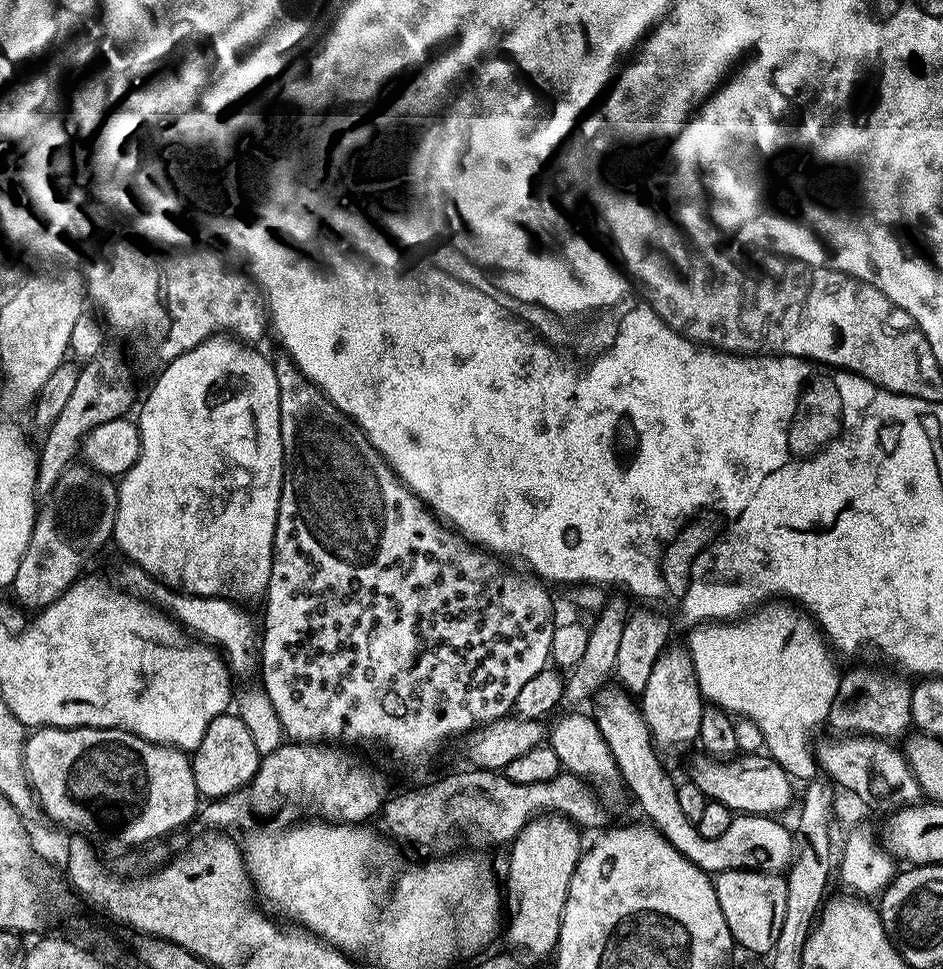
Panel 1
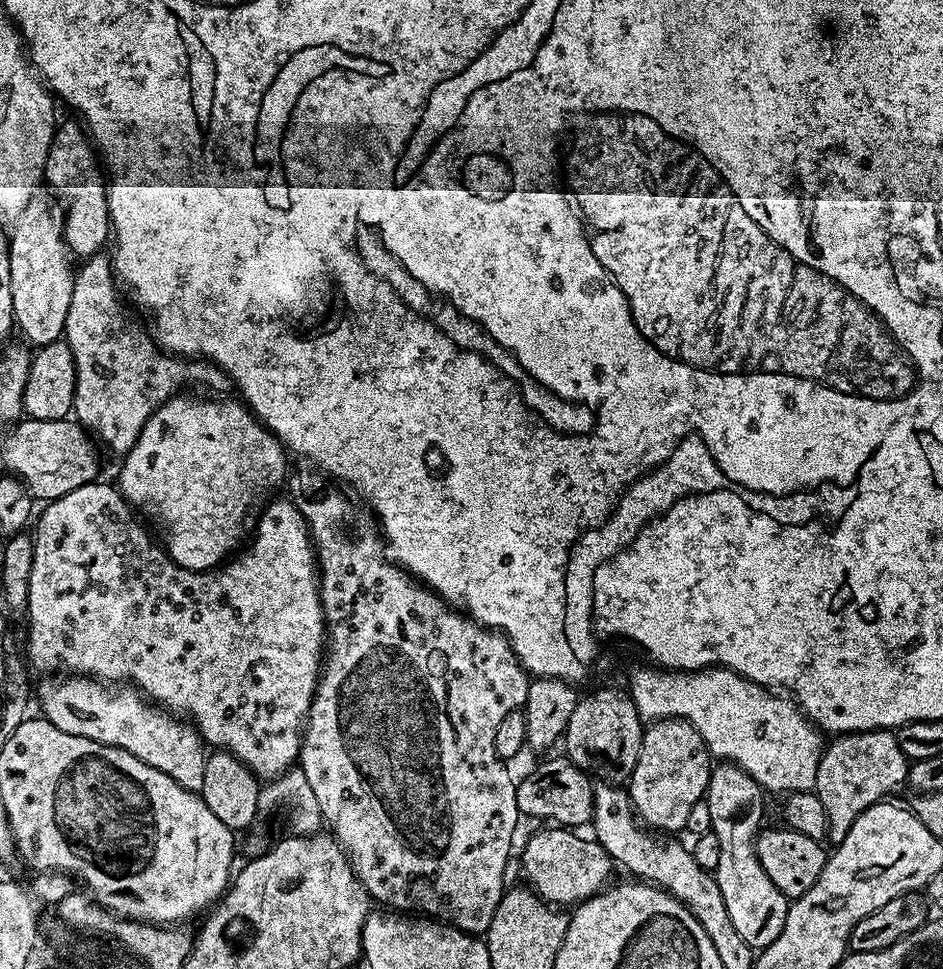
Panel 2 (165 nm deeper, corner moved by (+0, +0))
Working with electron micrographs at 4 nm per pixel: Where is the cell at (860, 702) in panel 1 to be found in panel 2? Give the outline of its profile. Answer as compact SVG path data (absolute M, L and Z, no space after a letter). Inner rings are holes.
M879 728L873 732L850 732L835 737L832 745L820 754L815 794L826 810L829 845L835 846L846 838L850 826L870 806L881 803L899 784L908 778L909 760L898 746L895 731Z

